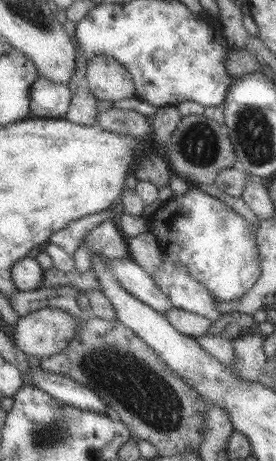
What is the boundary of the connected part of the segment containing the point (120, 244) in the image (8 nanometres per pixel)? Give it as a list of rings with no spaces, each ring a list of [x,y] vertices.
[[[108,218],[99,226],[95,226],[72,257],[76,271],[79,273],[90,271],[92,268],[90,257],[95,254],[101,254],[109,259],[131,258],[127,238],[120,230],[117,219]]]

